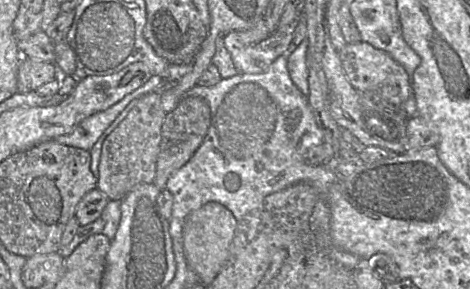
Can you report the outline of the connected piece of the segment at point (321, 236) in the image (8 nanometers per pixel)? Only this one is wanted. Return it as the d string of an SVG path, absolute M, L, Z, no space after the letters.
M286 56L278 57L269 68L260 74L237 73L212 87L195 85L184 97L198 96L210 106L211 121L208 132L190 160L174 172L168 179L166 188L173 195L173 207L169 218L169 232L173 243L176 270L182 264L185 270L193 271L185 258L183 247L183 226L185 217L202 205L216 201L228 208L239 221L247 213L259 206L263 199L294 184L308 183L318 194L312 213L310 235L312 243L325 251L329 257L348 269L354 269L362 260L333 244L331 237L331 210L328 203L328 190L338 177L334 165L311 165L307 163L307 152L325 141L314 113L304 95L292 81L288 71Z

